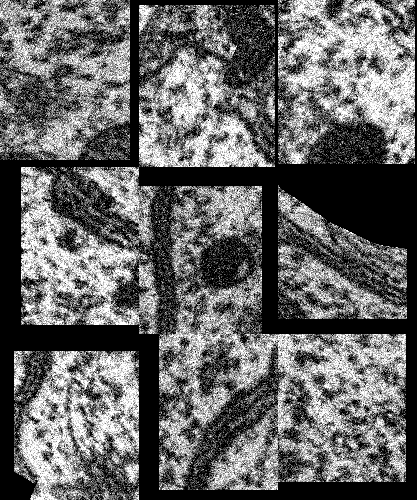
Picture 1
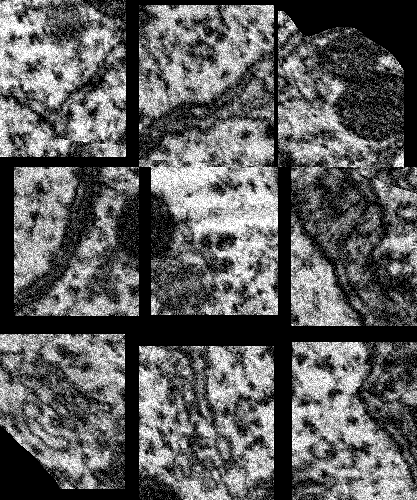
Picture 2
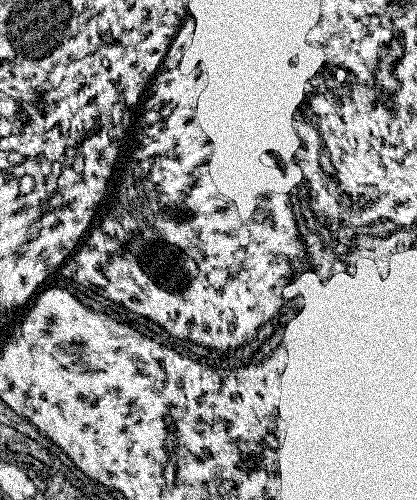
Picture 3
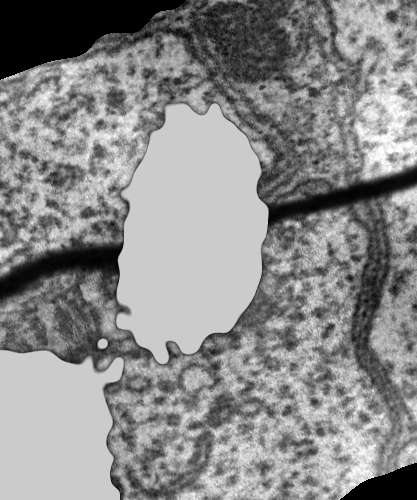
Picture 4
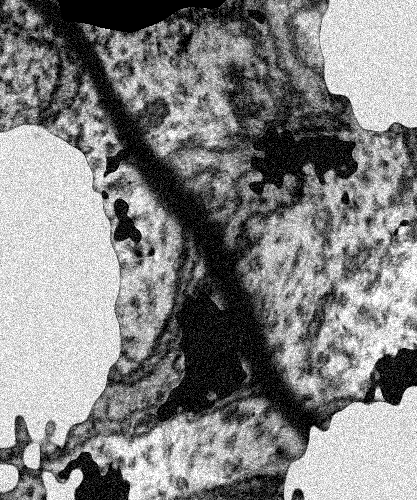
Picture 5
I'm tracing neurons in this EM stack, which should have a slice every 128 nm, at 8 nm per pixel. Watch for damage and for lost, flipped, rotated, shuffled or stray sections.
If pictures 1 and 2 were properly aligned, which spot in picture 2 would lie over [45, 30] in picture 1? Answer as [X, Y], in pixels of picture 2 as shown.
[338, 427]

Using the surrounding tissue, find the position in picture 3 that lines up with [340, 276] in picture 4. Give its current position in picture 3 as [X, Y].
[151, 297]

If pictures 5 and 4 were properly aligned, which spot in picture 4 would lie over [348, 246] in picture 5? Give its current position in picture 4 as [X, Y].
[226, 404]

